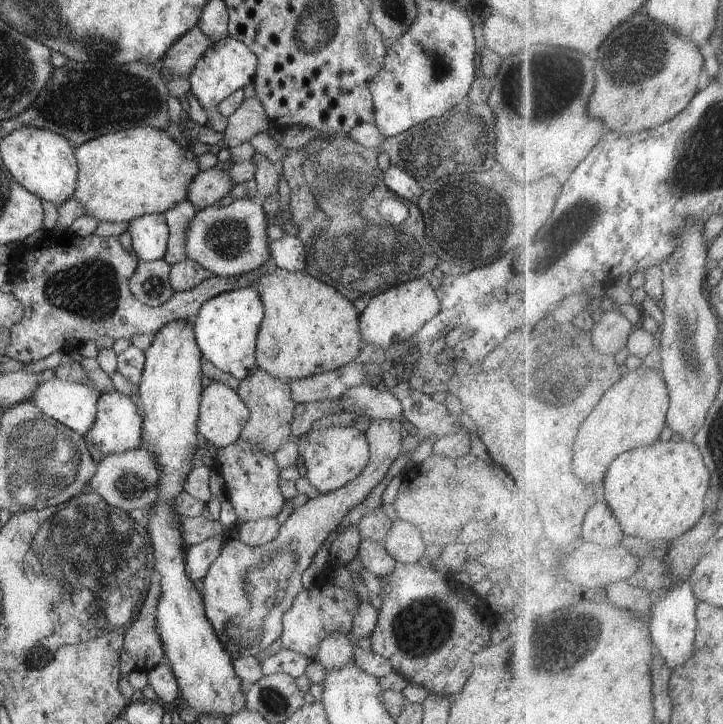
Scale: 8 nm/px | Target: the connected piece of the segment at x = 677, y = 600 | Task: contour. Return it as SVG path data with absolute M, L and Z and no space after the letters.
M691 579L670 588L667 594L655 595L655 607L651 618L652 636L660 654L663 654L672 668L682 666L696 652L698 638L698 608L701 600L695 592Z

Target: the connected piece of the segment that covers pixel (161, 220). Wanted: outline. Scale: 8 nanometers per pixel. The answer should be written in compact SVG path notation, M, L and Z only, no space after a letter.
M146 214L130 222L128 232L134 253L141 261L162 260L167 252L169 227L163 214Z

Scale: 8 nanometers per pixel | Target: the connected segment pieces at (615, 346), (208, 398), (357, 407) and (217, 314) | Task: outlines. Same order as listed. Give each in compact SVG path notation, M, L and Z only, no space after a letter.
M614 303L605 309L602 319L597 322L593 331L595 348L608 355L622 352L624 348L628 348L636 327Z
M212 381L201 394L198 433L208 445L225 448L243 434L249 416L248 406L234 388Z
M360 384L348 388L340 398L344 411L372 419L398 420L404 418L403 404L382 386Z
M254 286L235 289L206 300L200 306L193 325L194 338L203 359L238 381L250 376L257 368L257 335L264 316L264 306Z

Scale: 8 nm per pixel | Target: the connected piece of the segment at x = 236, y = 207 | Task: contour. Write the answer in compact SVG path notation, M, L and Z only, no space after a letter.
M242 198L220 208L213 205L199 210L186 232L186 254L205 270L217 276L236 277L260 270L271 262L263 198Z

